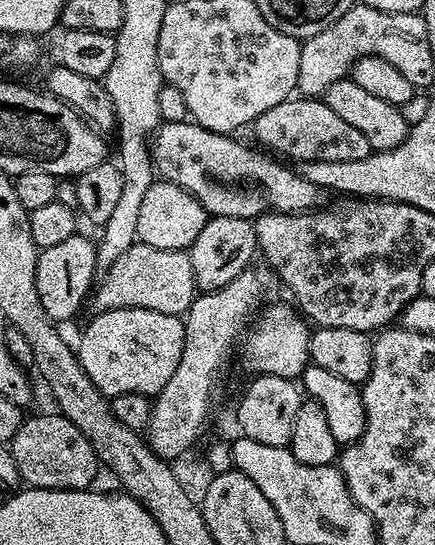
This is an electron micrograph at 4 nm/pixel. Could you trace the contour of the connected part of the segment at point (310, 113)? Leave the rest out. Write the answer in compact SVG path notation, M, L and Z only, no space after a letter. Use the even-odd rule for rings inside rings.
M290 98L279 102L279 106L267 110L267 114L259 114L251 131L257 135L256 143L262 149L290 161L355 162L355 158L367 158L371 151L367 138L363 138L355 126L343 122L321 98Z

